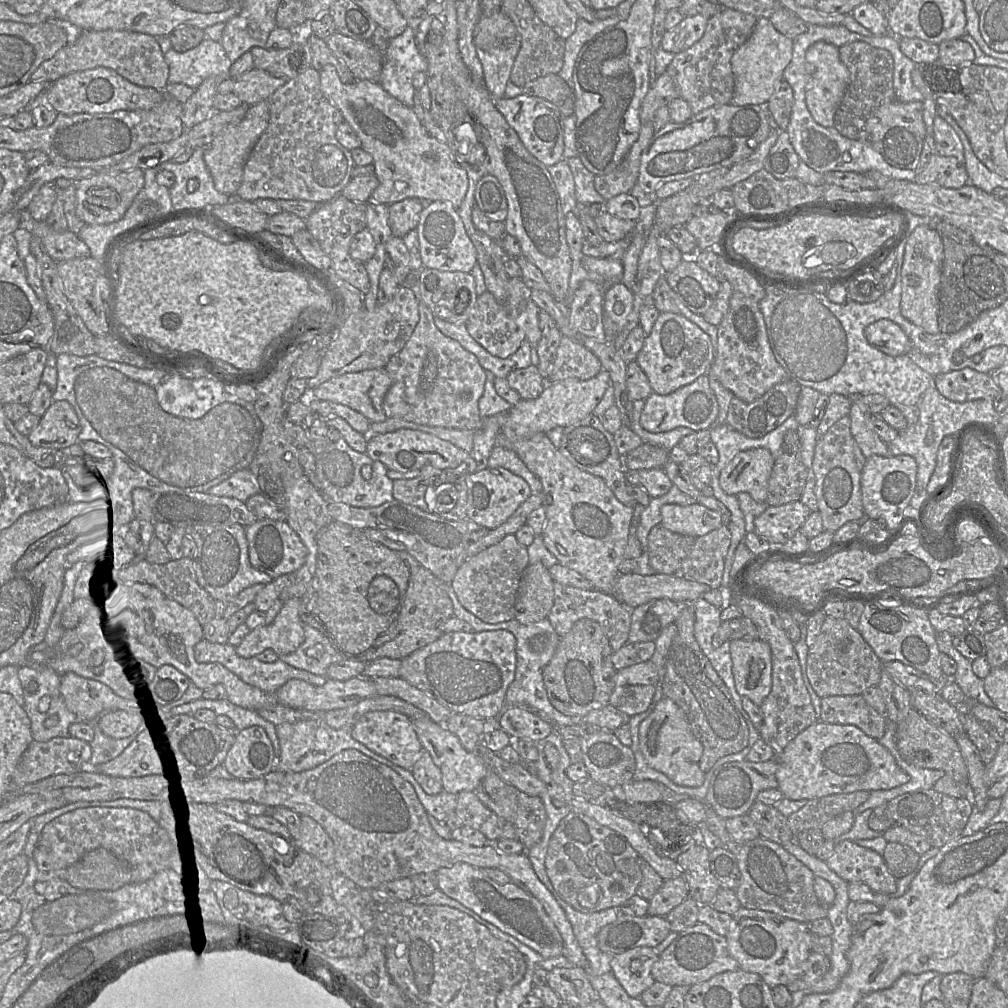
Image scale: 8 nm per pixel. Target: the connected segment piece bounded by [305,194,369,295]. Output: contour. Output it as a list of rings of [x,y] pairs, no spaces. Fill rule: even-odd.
[[[341,194],[330,201],[320,204],[306,221],[306,229],[319,242],[324,253],[331,260],[332,271],[351,288],[365,295],[369,290],[369,277],[365,263],[350,256],[350,244],[353,237],[366,228],[366,204],[349,200]]]

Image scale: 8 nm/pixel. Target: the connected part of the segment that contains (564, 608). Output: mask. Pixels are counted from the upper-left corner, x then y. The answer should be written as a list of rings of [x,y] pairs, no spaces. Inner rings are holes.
[[[554,583],[554,603],[547,619],[559,637],[567,634],[573,625],[581,619],[590,619],[598,623],[605,633],[613,652],[628,642],[631,625],[631,610],[611,594],[597,589],[584,590],[560,583]]]

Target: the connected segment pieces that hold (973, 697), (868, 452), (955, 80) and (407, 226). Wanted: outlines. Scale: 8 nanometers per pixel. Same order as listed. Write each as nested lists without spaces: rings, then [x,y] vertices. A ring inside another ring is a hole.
[[[937,632],[936,641],[940,652],[947,654],[956,662],[957,670],[953,675],[953,681],[961,688],[967,700],[995,707],[994,702],[984,690],[984,679],[977,677],[972,670],[972,660],[957,651],[952,642],[944,642]]]
[[[857,403],[850,409],[851,433],[863,455],[869,458],[873,455],[889,455],[888,444],[883,442],[873,430],[872,414],[863,411]]]
[[[938,62],[919,66],[922,66],[922,76],[935,96],[961,91],[961,66],[944,66]]]
[[[406,198],[388,205],[388,209],[389,226],[393,236],[403,238],[417,228],[423,207],[420,199]]]

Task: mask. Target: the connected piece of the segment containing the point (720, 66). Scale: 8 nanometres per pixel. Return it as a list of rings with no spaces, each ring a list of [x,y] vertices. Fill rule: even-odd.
[[[723,8],[709,18],[705,32],[699,41],[687,50],[675,54],[666,72],[674,81],[679,96],[689,104],[693,114],[730,103],[734,93],[731,58],[750,37],[757,20],[758,18],[751,14]]]

